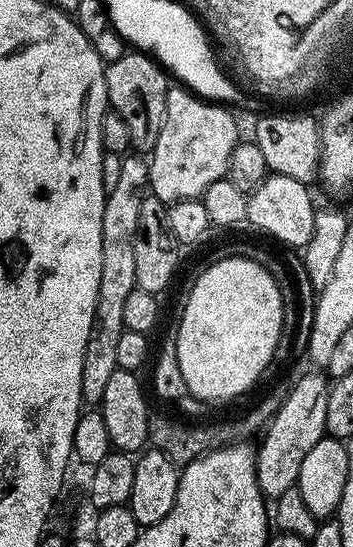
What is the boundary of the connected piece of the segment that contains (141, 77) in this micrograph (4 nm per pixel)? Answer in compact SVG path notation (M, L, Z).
M126 50L119 61L111 61L105 69L109 106L127 125L129 142L139 151L152 150L167 113L167 93L171 86L170 76L150 54L138 50Z

